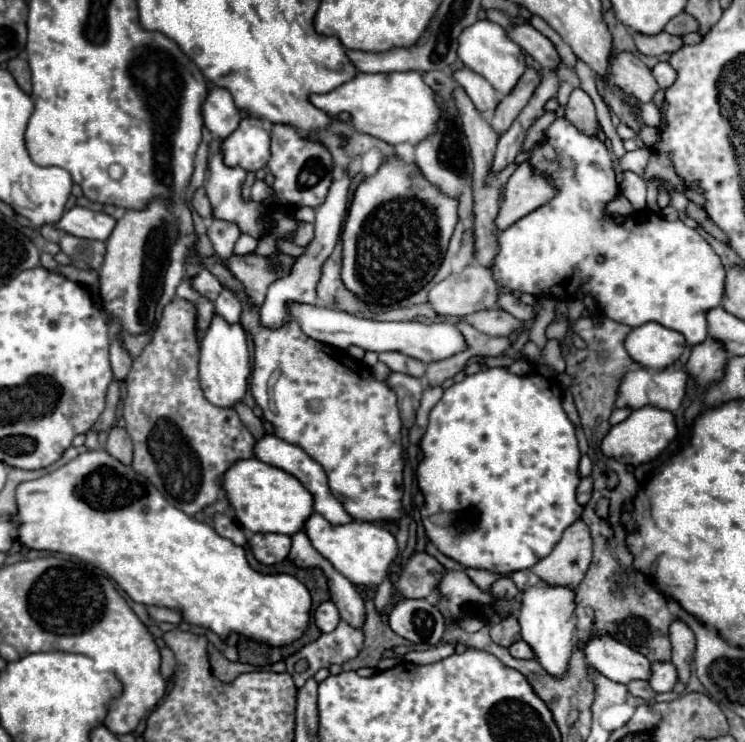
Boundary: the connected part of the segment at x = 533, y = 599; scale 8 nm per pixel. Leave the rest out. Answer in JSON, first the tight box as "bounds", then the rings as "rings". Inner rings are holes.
{"bounds":[519,581,575,677],"rings":[[[543,581],[527,587],[521,595],[519,625],[523,641],[533,647],[543,669],[555,677],[561,677],[567,671],[567,661],[575,649],[575,591],[561,585],[547,585]]]}

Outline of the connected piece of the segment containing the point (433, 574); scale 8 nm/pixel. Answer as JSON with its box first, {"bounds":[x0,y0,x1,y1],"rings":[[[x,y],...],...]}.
{"bounds":[395,553,445,599],"rings":[[[415,553],[407,567],[401,571],[399,581],[395,583],[397,599],[419,599],[419,597],[431,597],[435,587],[445,575],[445,567],[431,557],[429,553]]]}

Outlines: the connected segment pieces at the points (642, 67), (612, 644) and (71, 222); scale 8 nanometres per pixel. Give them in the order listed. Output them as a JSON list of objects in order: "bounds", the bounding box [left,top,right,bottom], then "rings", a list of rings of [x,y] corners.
[{"bounds":[611,53,659,103],"rings":[[[619,53],[611,59],[611,81],[627,95],[647,103],[659,91],[651,69],[633,53]]]},{"bounds":[585,635,651,685],"rings":[[[609,635],[601,639],[591,639],[585,645],[585,655],[589,665],[611,681],[627,685],[629,681],[649,681],[651,677],[649,659]]]},{"bounds":[55,207,115,241],"rings":[[[73,207],[63,213],[61,221],[55,225],[59,231],[71,233],[75,237],[87,237],[87,239],[99,239],[105,241],[113,227],[115,219],[107,213],[97,213],[87,207]]]}]

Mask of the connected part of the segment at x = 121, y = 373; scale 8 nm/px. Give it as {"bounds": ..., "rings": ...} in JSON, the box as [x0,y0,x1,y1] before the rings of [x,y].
{"bounds":[111,341,131,379],"rings":[[[113,341],[111,343],[111,367],[113,367],[113,375],[115,379],[125,379],[125,375],[129,373],[131,369],[131,357],[129,353],[121,347],[119,341]]]}

